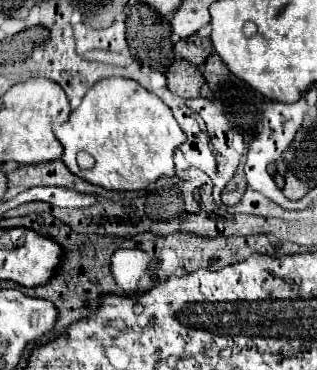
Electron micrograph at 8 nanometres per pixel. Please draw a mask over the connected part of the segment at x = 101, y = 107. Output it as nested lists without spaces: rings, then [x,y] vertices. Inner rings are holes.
[[[104,78],[88,88],[82,104],[56,128],[56,138],[64,146],[62,160],[76,176],[108,190],[144,190],[160,176],[174,174],[174,150],[186,134],[172,116],[172,110],[152,92],[130,78]],[[80,150],[96,158],[96,166],[84,170],[76,162]]]

